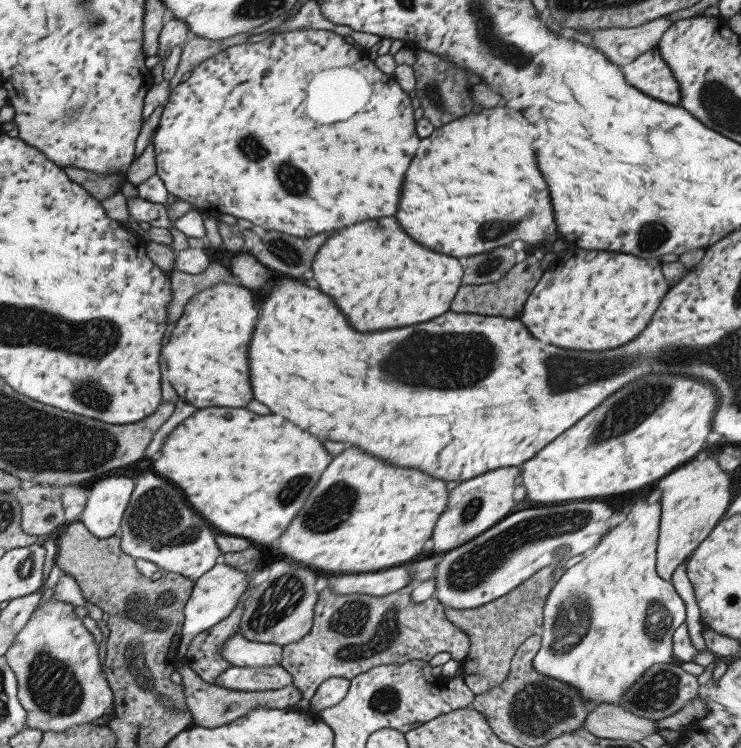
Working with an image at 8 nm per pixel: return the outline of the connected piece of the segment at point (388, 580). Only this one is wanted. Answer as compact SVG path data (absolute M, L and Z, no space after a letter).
M398 566L372 574L352 574L352 576L334 576L330 578L333 592L340 594L367 594L386 596L411 583L413 572L408 566Z

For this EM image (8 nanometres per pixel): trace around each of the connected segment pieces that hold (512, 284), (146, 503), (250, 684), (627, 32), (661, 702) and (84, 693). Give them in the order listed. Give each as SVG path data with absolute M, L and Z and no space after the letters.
M540 254L531 255L524 261L516 263L498 283L463 285L458 290L450 310L458 313L492 314L512 319L519 318L524 304L528 301L532 290L540 283L542 275L544 275L544 271L540 266Z
M140 474L126 507L118 536L121 550L135 559L149 560L162 568L163 574L178 573L196 582L218 560L221 551L214 528L204 518L194 514L182 492L154 474Z
M281 665L230 667L215 678L215 685L228 690L278 690L293 684L292 675Z
M661 16L656 20L644 23L642 26L632 28L605 28L591 30L590 34L582 34L576 30L568 30L554 24L548 24L555 34L580 40L594 48L598 48L607 58L620 67L628 66L643 52L650 50L658 44L664 31L672 24L668 16Z
M679 663L653 664L626 692L623 692L624 696L621 696L618 705L635 715L658 721L673 715L697 698L699 688L697 676L684 671Z
M41 589L40 592L43 598L39 606L15 636L4 656L17 678L17 696L26 709L27 726L42 732L64 732L72 726L92 723L100 718L113 706L114 695L109 682L100 671L100 656L94 635L84 627L82 618L74 613L76 606L56 600L51 591Z

